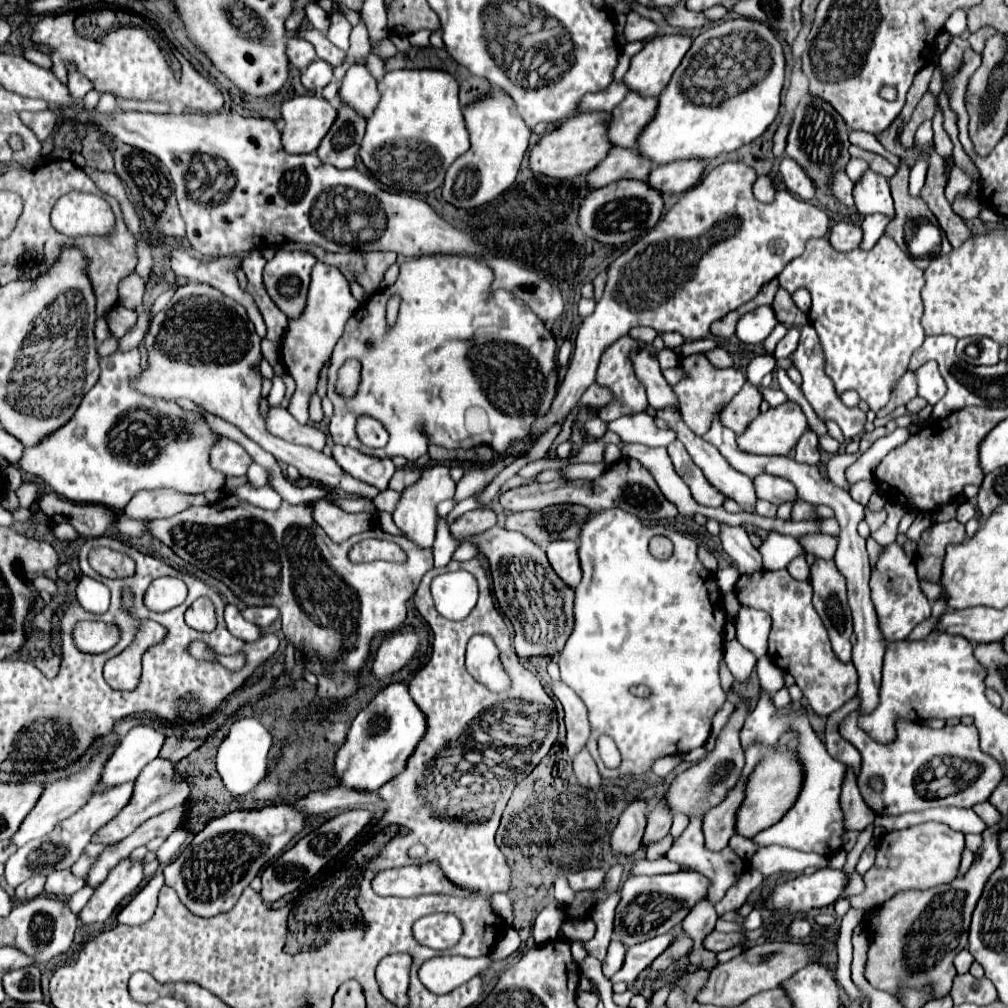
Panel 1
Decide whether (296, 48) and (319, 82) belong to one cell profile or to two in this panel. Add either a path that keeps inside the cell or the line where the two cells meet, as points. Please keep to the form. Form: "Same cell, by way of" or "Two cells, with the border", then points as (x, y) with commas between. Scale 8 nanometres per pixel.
Two cells, with the border (300, 72), (307, 69), (318, 58)

